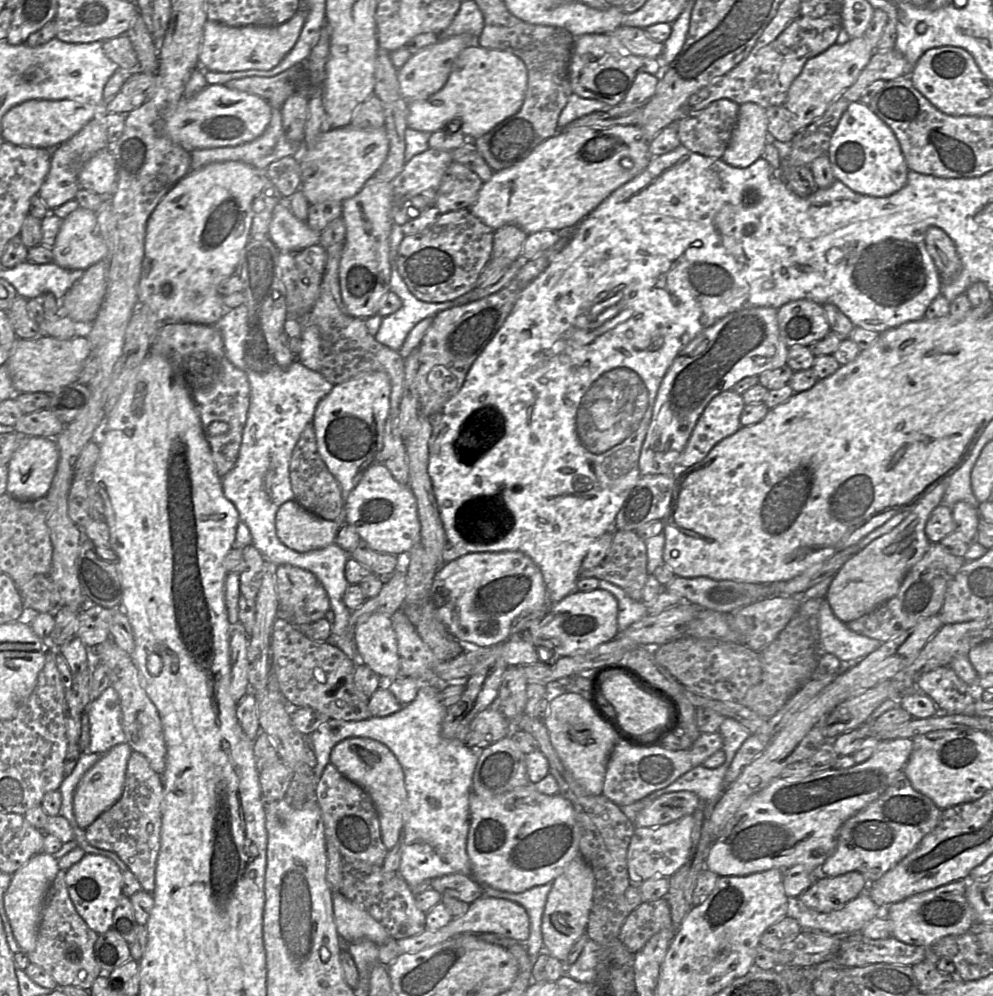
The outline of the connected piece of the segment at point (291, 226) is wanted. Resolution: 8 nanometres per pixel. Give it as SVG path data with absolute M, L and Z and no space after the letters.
M285 201L278 203L269 224L269 238L281 252L298 253L320 243L320 234L297 219Z

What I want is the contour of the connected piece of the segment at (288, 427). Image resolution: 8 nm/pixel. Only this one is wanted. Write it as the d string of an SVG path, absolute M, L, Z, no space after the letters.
M246 304L227 309L214 326L222 334L227 358L247 374L250 385L250 403L238 458L233 469L222 478L224 495L238 510L240 520L251 533L252 544L268 564L296 566L317 577L330 599L332 632L327 642L342 650L357 666L357 663L362 662L355 644L355 633L352 633L350 627L352 611L344 603L344 594L350 585L345 577L345 565L350 554L336 543L305 553L296 552L280 541L275 526L280 506L294 500L290 481L290 462L294 448L305 426L313 421L317 405L331 392L334 385L320 372L303 366L297 358L287 368L274 364L266 372L250 369L244 358L248 335Z

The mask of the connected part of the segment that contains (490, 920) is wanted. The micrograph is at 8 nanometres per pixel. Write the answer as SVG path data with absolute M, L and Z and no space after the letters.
M482 896L470 904L468 911L463 916L453 918L446 926L435 931L425 929L417 936L397 940L397 945L400 954L412 954L464 933L496 933L525 943L530 934L530 918L525 908L516 902Z

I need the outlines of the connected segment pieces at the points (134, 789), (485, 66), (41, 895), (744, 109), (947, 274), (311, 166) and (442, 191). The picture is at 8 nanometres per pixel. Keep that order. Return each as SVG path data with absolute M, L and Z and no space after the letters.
M132 751L121 797L85 829L87 841L96 848L116 853L139 880L142 890L148 893L155 888L156 863L161 845L163 783L163 776L152 769L148 759Z
M472 45L460 52L453 63L447 82L439 91L426 100L408 103L407 126L417 131L433 133L447 129L448 124L458 124L466 140L474 141L519 111L524 102L527 81L527 68L516 55Z
M39 852L12 875L4 895L4 908L20 951L24 953L36 948L38 927L47 893L59 870L58 860L52 854Z
M752 102L741 104L730 143L721 159L737 168L752 165L761 157L770 140L767 127L765 108Z
M931 226L927 229L925 234L925 243L927 251L933 259L933 262L939 272L942 291L942 283L949 283L954 281L961 273L962 262L960 256L953 240L947 235L945 231L939 227Z
M351 126L332 128L317 139L313 147L305 147L298 161L301 168L301 191L309 204L326 200L343 202L356 195L366 181L381 167L389 152L385 127L358 130Z
M452 161L441 179L435 207L440 214L469 209L476 202L482 184L475 172Z

